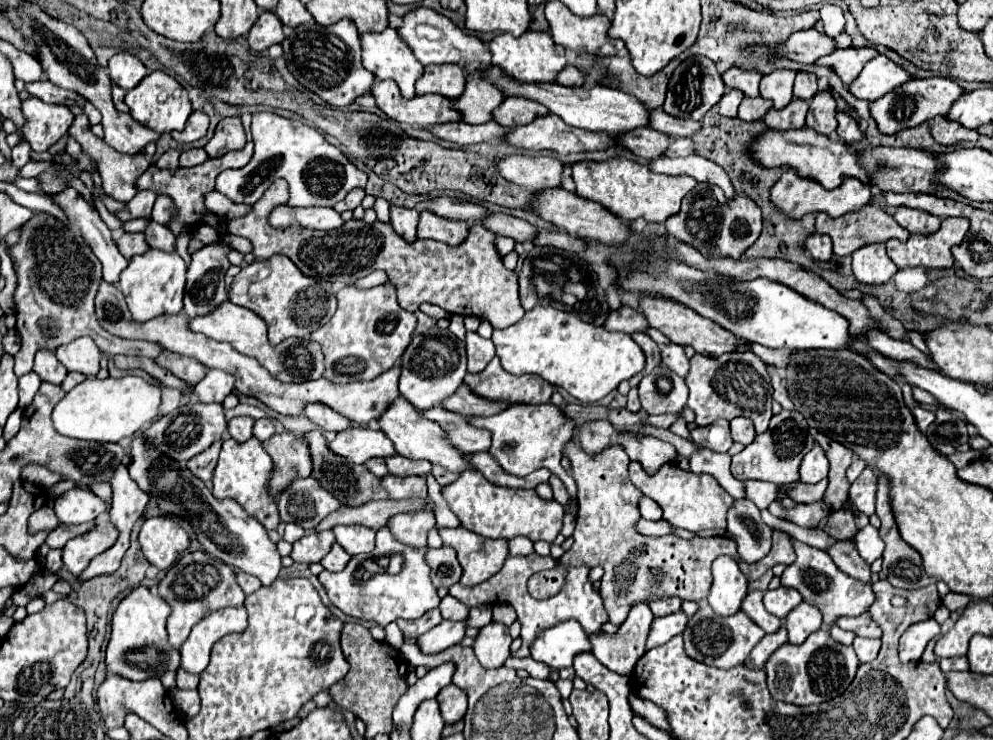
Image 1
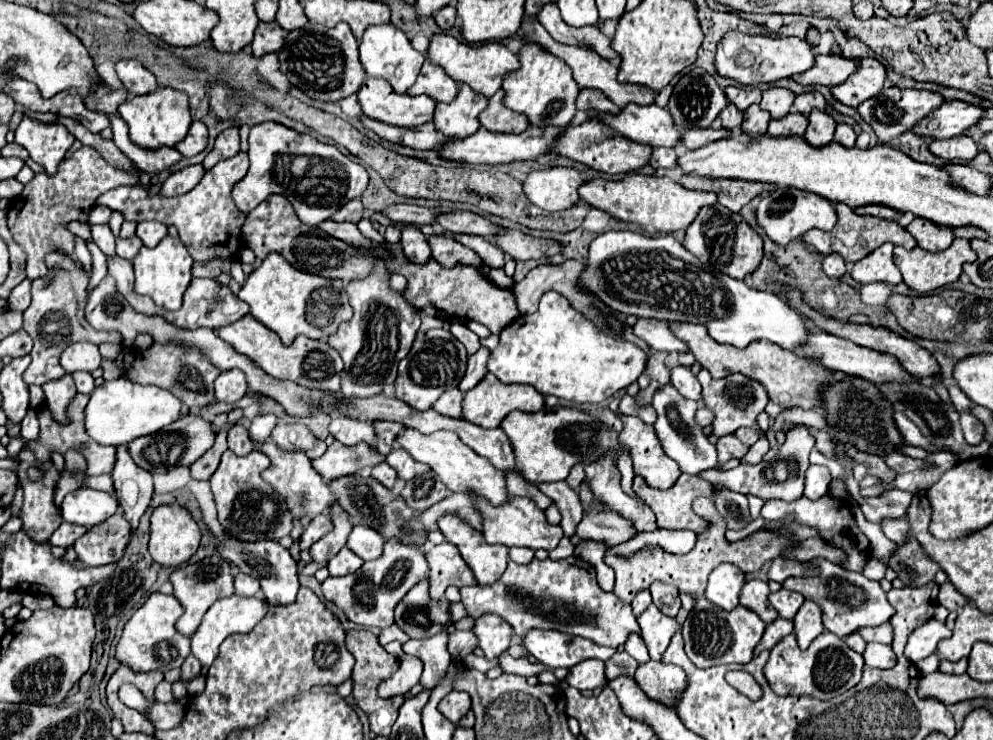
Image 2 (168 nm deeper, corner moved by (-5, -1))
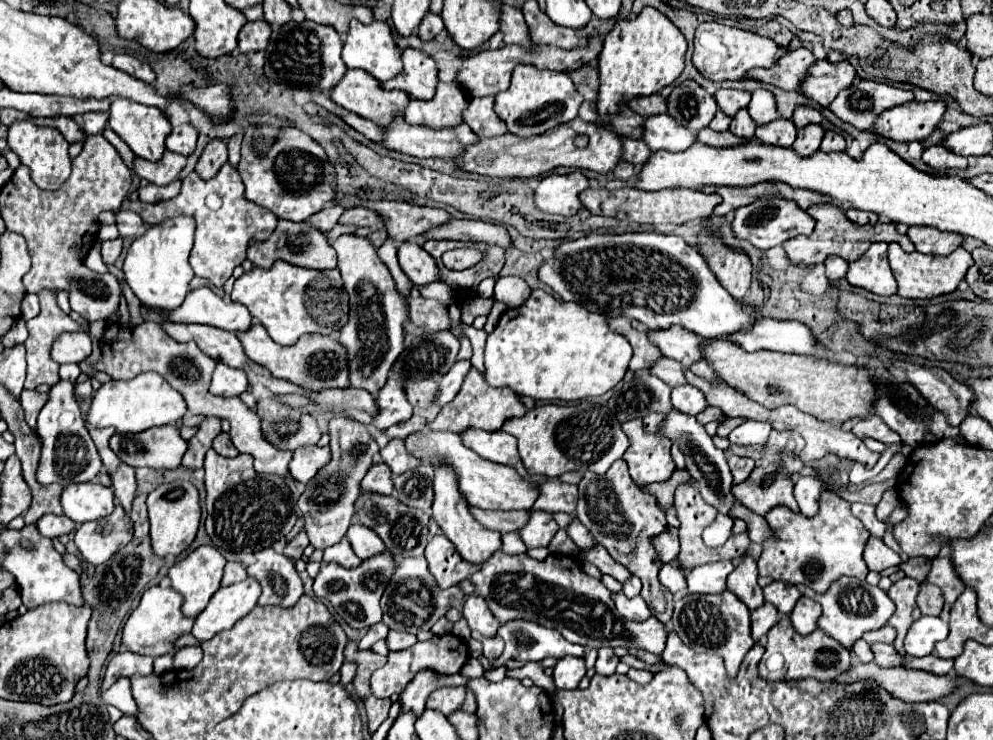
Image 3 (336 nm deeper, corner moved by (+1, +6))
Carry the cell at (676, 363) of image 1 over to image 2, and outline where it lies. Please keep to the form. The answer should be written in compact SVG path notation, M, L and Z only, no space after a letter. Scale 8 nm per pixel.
M683 366L673 368L673 370L671 370L671 384L673 384L673 388L675 388L681 396L685 396L685 398L689 398L689 400L701 402L701 384L699 384L699 380L691 374L689 368L683 368Z

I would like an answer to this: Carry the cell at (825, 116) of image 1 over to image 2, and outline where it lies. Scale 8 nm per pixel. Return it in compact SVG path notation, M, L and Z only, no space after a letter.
M811 112L809 116L809 128L805 132L805 142L809 142L815 148L827 146L833 140L833 132L835 132L835 120L825 114L825 112Z

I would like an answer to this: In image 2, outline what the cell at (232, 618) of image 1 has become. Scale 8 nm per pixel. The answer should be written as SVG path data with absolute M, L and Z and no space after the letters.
M231 596L221 598L211 610L207 610L203 622L199 624L197 632L191 636L191 652L201 660L203 666L211 666L211 662L217 656L217 650L221 642L229 634L247 634L255 628L255 624L265 616L267 612L267 600L259 596Z

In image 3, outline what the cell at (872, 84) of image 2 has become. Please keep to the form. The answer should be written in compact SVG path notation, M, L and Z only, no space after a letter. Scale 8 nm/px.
M829 59L817 61L805 81L801 83L801 91L813 97L821 107L829 107L841 89L853 85L857 73L849 61L831 63Z

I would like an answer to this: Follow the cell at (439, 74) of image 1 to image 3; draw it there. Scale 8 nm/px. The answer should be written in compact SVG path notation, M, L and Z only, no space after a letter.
M405 49L403 51L403 73L395 79L381 83L383 89L401 89L409 93L413 99L431 99L437 91L439 71L437 63L431 55L419 49Z

